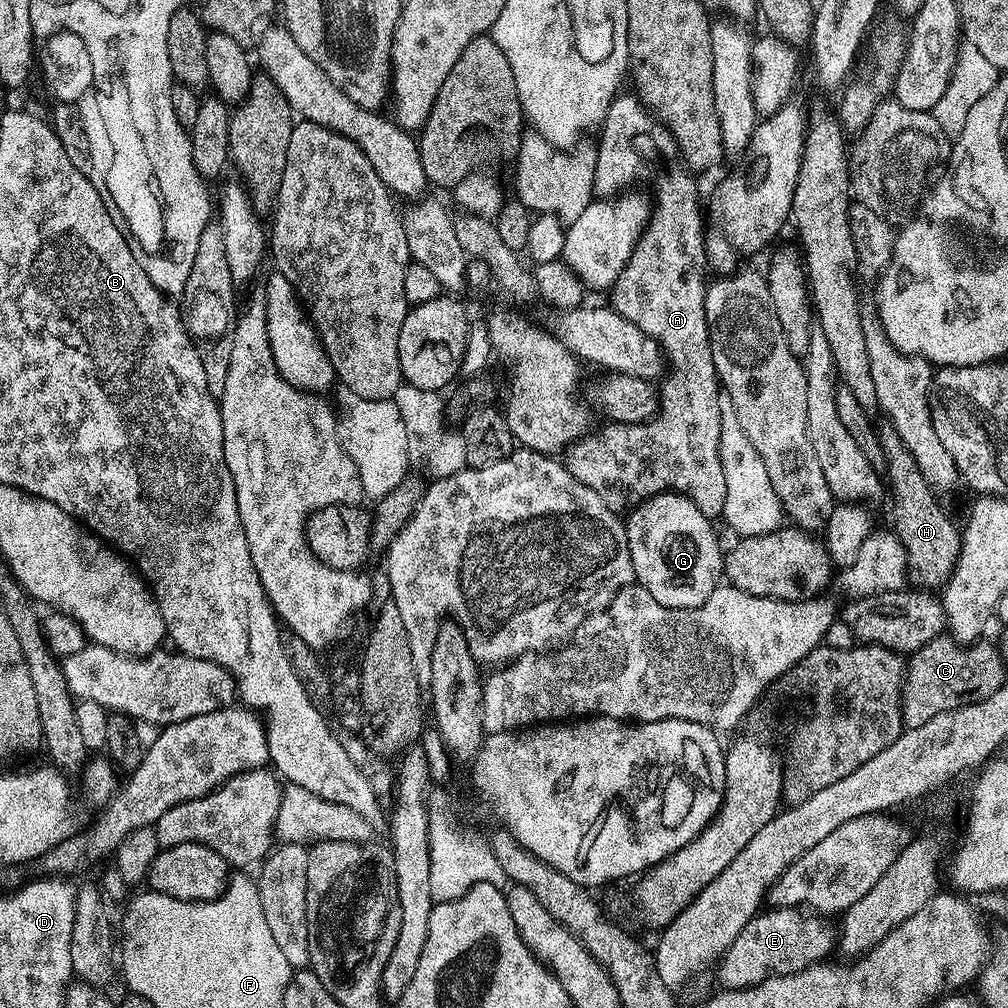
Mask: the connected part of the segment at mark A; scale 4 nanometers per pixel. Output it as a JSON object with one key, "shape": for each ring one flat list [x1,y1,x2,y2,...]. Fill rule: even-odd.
{"shape":[[672,172,658,177,652,217,636,243,634,254,630,254,630,262,610,289,611,307,622,314,622,318,634,322,638,330,657,340,670,365,670,375,658,388,658,415,644,424,605,423,601,432,593,431,585,435,566,452,569,474,578,478,582,486,590,486,590,490,594,490,598,498,602,498,602,502,606,502,606,506,617,514,627,513,633,506,657,496,659,492,679,492,681,496,693,500,708,520,716,522,724,515,726,474,720,457,722,385,716,374,706,322,706,279,700,273,700,267,706,264,706,220,704,224,700,217,699,200,700,192,690,177,675,176]]}

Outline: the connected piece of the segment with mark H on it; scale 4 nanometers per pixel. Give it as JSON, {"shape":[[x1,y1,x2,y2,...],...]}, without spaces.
{"shape":[[884,422,884,425,879,425,878,435,886,469,888,468,889,476,886,478,892,482,892,508,896,511,894,531,900,537,908,555,908,575,911,583,916,583,913,585,920,590,943,589,960,557,961,529,952,525,951,518,936,501,937,493,932,485,926,482,922,470,918,468,918,462,914,460,914,454,906,448,906,442,902,440,895,426,891,422]]}

